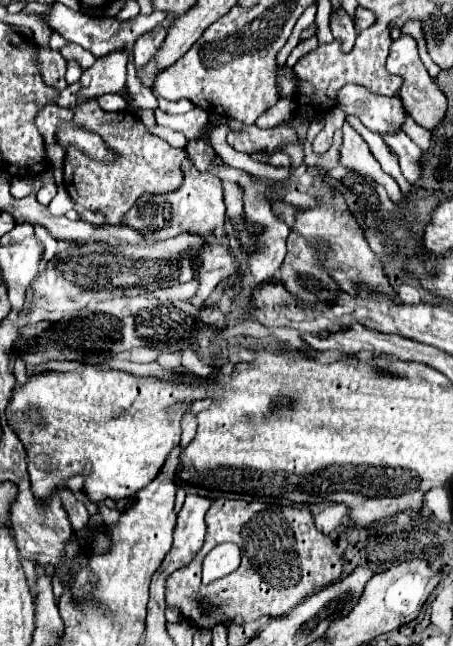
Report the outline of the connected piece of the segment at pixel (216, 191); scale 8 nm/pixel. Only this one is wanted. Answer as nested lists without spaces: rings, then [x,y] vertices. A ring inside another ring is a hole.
[[[183,164],[183,172],[185,172],[185,182],[177,192],[165,196],[143,196],[141,200],[137,200],[137,206],[129,210],[129,216],[125,216],[125,226],[141,230],[149,240],[165,240],[185,232],[199,236],[207,234],[213,236],[217,228],[225,230],[227,208],[221,180],[197,172],[197,168],[193,168],[191,164]]]

